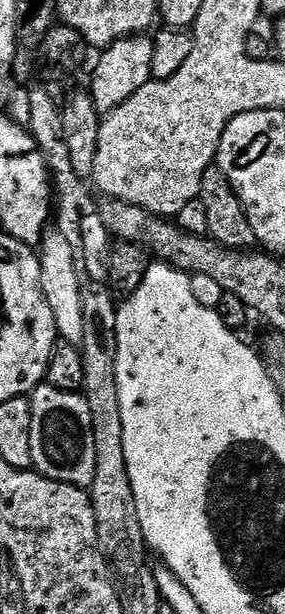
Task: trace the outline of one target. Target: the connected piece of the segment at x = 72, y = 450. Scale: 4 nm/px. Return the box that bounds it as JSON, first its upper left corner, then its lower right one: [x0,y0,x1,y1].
[28,385,96,489]

